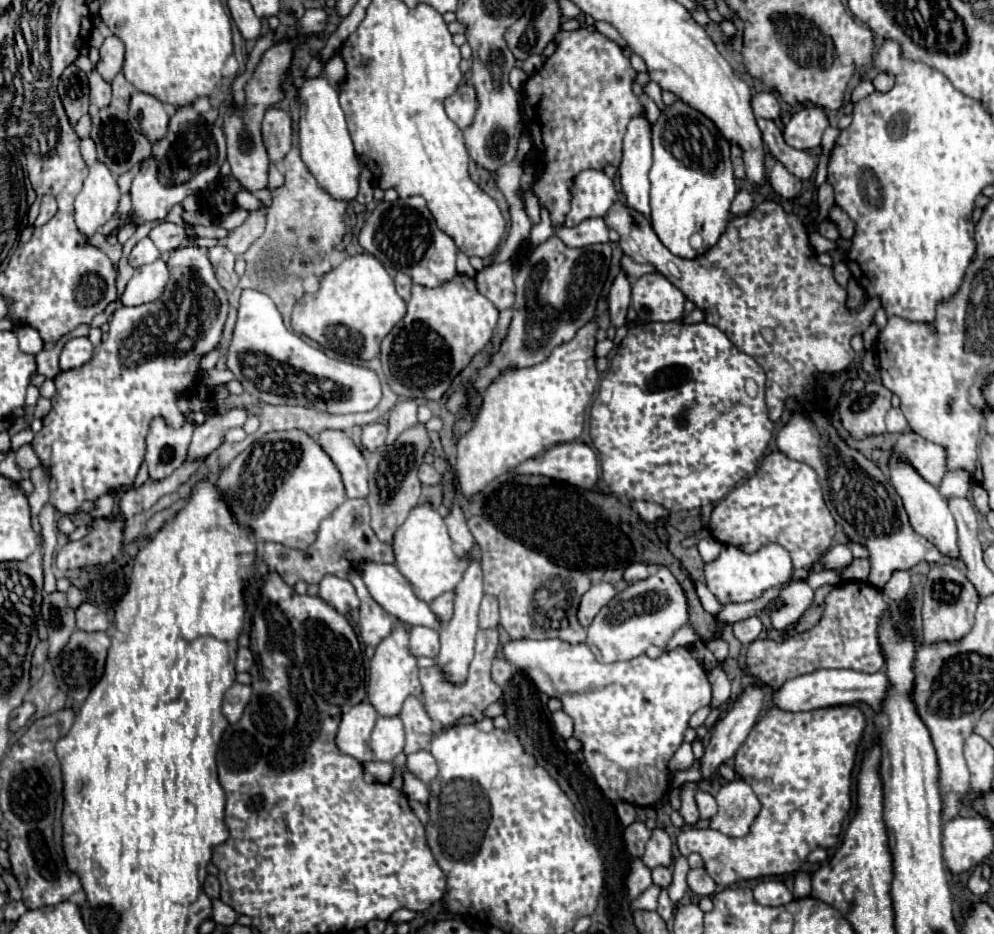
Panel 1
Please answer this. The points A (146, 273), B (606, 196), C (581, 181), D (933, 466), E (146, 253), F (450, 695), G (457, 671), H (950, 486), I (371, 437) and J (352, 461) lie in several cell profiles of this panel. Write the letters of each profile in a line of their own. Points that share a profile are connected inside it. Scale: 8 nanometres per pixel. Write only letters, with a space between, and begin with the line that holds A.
A
B C
D
E
F
G
H
I
J

